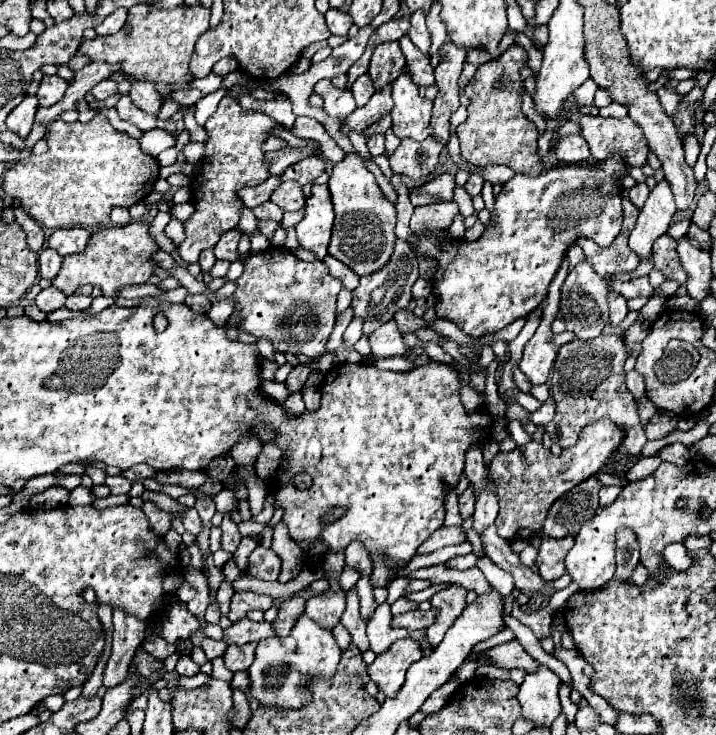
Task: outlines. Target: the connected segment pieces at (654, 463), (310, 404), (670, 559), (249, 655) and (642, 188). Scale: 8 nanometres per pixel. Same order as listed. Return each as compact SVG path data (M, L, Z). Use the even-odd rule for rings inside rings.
M658 455L644 457L627 473L626 478L631 482L646 478L660 466L661 462L662 460Z
M310 386L308 390L302 390L302 398L306 402L308 412L314 412L314 410L320 408L320 392L314 386Z
M673 543L666 546L661 555L676 571L686 571L692 565L692 558L690 558L682 543Z
M244 644L244 646L228 646L226 654L224 654L224 664L228 670L232 672L240 672L240 670L248 670L250 664L254 662L254 650L256 644Z
M638 184L636 188L632 188L632 190L628 192L628 198L630 198L630 202L632 202L636 208L642 208L644 202L646 202L646 198L648 198L648 186L646 186L646 184Z

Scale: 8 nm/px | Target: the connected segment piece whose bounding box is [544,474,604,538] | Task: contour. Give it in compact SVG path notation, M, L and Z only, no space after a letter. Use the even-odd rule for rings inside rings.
M596 474L588 480L580 482L576 488L568 490L564 496L560 496L544 522L544 532L550 538L564 538L564 536L576 536L598 510L598 492L604 484L598 482Z

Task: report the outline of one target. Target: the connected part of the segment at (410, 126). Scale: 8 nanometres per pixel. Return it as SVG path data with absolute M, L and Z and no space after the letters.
M404 72L392 82L392 130L398 138L424 140L432 134L430 118L432 118L432 100L424 100L418 96L418 86Z

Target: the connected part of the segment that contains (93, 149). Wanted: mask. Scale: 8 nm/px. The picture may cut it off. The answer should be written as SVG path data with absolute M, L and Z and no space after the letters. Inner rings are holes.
M96 114L88 124L74 122L66 124L64 120L56 120L48 126L48 152L42 156L28 156L26 160L16 162L10 170L4 172L2 188L10 198L20 198L22 208L42 226L46 228L90 228L98 224L110 222L110 212L114 206L132 206L136 202L142 202L154 188L154 182L158 180L158 162L156 158L144 154L140 150L138 140L130 138L124 132L118 132L112 128L112 124Z

